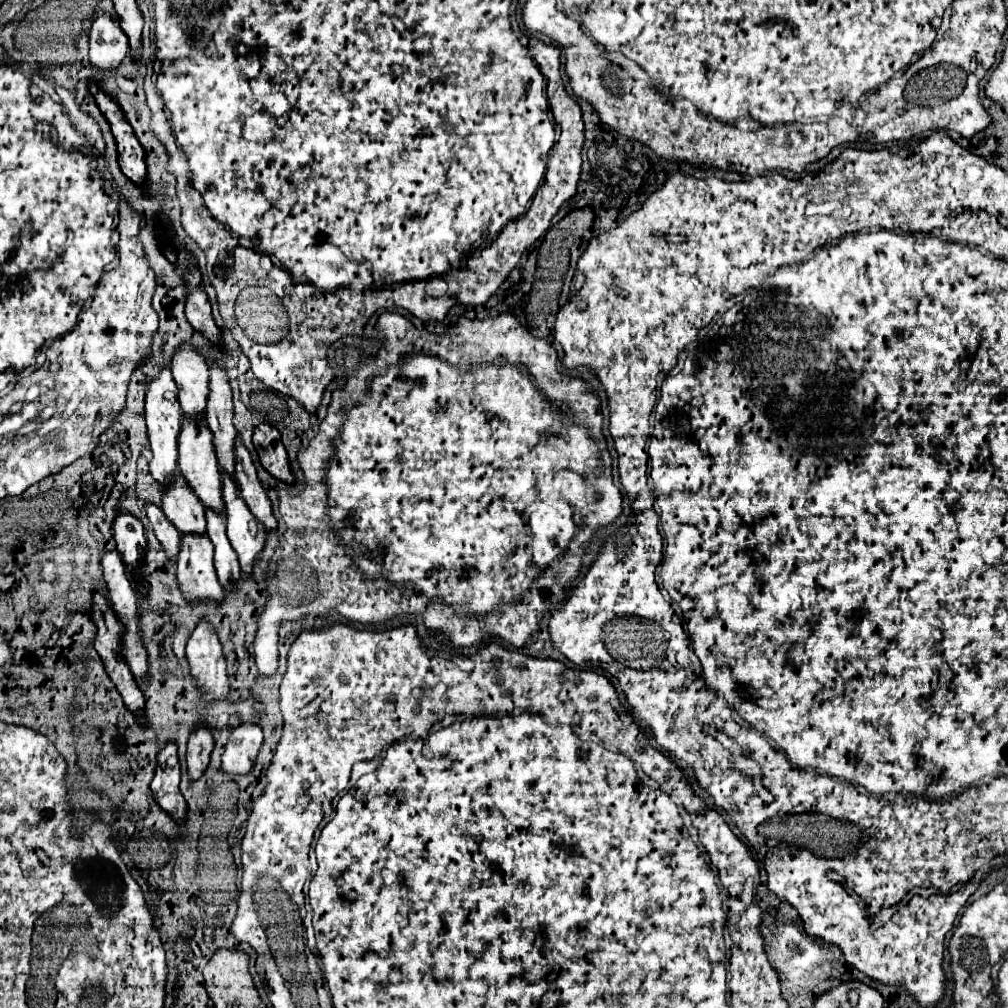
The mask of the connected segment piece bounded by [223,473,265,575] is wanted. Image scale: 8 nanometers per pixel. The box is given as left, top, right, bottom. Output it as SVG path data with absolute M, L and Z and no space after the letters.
M223 473L223 499L227 515L227 537L239 555L241 573L253 575L255 559L265 547L265 527L249 513L249 507L239 497L237 485Z

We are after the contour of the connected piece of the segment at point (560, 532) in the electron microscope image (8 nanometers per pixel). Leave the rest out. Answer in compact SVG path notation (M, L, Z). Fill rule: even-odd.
M383 313L383 315L381 315L381 317L379 317L379 323L377 323L377 331L381 331L381 333L385 333L385 339L387 339L387 341L385 341L385 345L383 345L383 347L381 347L381 349L379 349L379 355L377 355L377 357L375 357L375 359L367 359L367 363L365 363L365 365L361 365L361 367L359 367L359 369L357 369L357 371L353 371L353 375L351 375L351 377L349 377L349 379L347 379L347 385L345 385L345 389L343 389L343 391L335 391L335 393L333 393L333 401L331 401L331 403L329 403L329 415L327 415L327 417L325 417L325 419L323 419L323 423L321 423L321 427L319 427L319 433L317 433L317 437L315 437L315 439L313 439L313 441L311 441L311 443L309 443L309 447L305 447L305 449L301 449L301 451L299 451L299 465L301 465L301 469L303 469L303 473L305 473L305 479L307 479L307 485L305 485L305 489L303 489L303 491L301 491L301 495L297 495L297 497L293 497L293 495L289 495L289 493L285 493L285 491L279 491L279 499L281 499L281 507L279 507L279 509L281 509L281 517L283 517L283 521L285 521L285 523L287 523L287 527L289 527L289 529L287 529L287 531L285 531L285 533L283 533L283 537L281 537L281 547L279 547L279 549L277 549L277 551L275 551L275 555L273 555L273 567L271 567L271 569L269 569L269 571L271 571L271 575L269 575L269 579L267 579L267 587L269 587L269 589L267 589L267 591L269 591L269 595L271 595L271 599L269 599L269 601L267 601L267 605L265 605L265 611L263 611L263 613L261 613L261 617L259 617L259 631L257 631L257 637L255 637L255 659L257 659L257 669L259 669L259 675L263 675L263 677L271 677L271 675L275 675L275 673L277 673L277 667L279 667L279 651L277 651L277 643L279 643L279 639L277 639L277 631L279 631L279 625L281 625L281 621L295 621L295 619L299 619L299 617L305 617L305 615L317 615L317 617L327 617L327 615L329 615L329 613L337 613L337 615L341 615L341 617L345 617L345 619L351 619L351 621L359 621L359 623L381 623L381 621L387 621L387 619L391 619L391 617L393 617L393 615L395 615L395 613L399 613L399 611L411 611L411 613L415 613L415 611L419 611L419 613L423 613L423 619L425 619L425 625L427 625L427 627L433 627L433 629L439 629L439 631L443 631L443 633L447 633L447 631L445 631L445 629L453 629L453 625L457 625L457 627L459 627L459 625L461 625L461 623L463 623L463 625L461 625L461 627L463 627L463 629L461 629L461 627L459 627L459 629L457 629L457 631L461 631L461 635L457 635L457 639L453 639L453 637L451 637L451 635L449 635L449 639L451 639L451 641L453 641L453 645L457 645L457 647L467 647L467 645L473 645L473 643L475 643L475 641L479 641L479 639L481 639L481 637L483 637L483 635L491 635L491 637L501 637L501 639L505 639L505 641L507 641L507 643L511 643L511 645L515 645L515 647L523 647L523 645L525 645L525 641L527 641L527 639L529 639L529 637L531 637L531 633L533 633L533 631L537 631L537 629L539 629L539 613L541 613L541 611L545 611L545 609L547 609L547 601L545 601L545 593L547 593L547 587L545 587L545 581L551 581L551 583L553 583L553 585L555 585L555 583L557 583L557 585L559 585L559 583L563 583L563 581L567 581L567 579L575 579L575 575L577 575L577 571L579 571L579 567L581 567L581 555L583 555L583 543L587 543L587 541L573 541L573 543L571 543L571 549L567 549L567 545L569 545L569 541L571 541L571 539L573 539L573 535L575 535L575 533L577 533L577 531L579 531L579 527L581 527L581 521L583 521L583 529L591 529L591 531L595 531L595 529L599 529L599 527L603 527L603 525L609 525L609 523L611 523L611 521L615 521L615 519L617 519L617 517L619 517L619 515L621 515L621 505L623 505L623 499L621 499L621 491L619 491L619 489L617 489L617 487L615 487L615 485L613 485L613 479L611 479L611 455L609 455L609 451L607 451L607 445L605 445L605 437L603 437L603 435L601 435L601 421L603 421L603 417L601 417L601 415L599 415L599 399L597 399L597 397L595 397L595 395L593 395L593 393L589 393L589 391L587 391L587 383L585 383L585 381L583 381L583 379L573 379L573 377L571 377L571 379L565 379L565 375L563 375L563 373L561 373L561 371L559 371L559 369L557 369L557 351L555 351L555 349L553 349L553 347L551 347L551 345L549 345L549 343L547 343L547 341L541 341L541 339L537 339L537 337L533 337L533 335L531 335L531 333L529 333L529 331L527 331L527 329L525 329L525 327L523 327L523 325L521 325L521 323L519 323L519 321L517 321L517 317L513 317L513 315L499 315L499 317L495 317L495 319L485 319L485 321L471 321L471 319L465 319L465 317L461 317L461 319L459 319L459 323L457 323L457 325L455 325L455 327L453 327L453 331L451 331L451 333L447 333L447 335L433 335L433 333L427 333L427 331L421 331L421 333L419 333L419 331L417 331L417 329L415 329L415 327L413 327L413 325L411 325L411 321L409 321L409 319L405 319L405 317L403 317L403 315L399 315L399 313ZM463 359L473 359L473 365L475 365L475 367L473 367L473 369L471 369L471 371L463 371L463 369L461 369L461 367L451 367L451 365L449 365L449 363L453 363L453 365L461 365L461 363L463 363ZM383 369L387 369L387 373L385 373L385 375L383 375L383 377L375 377L375 379L373 379L373 377L374 377L374 376L378 376L378 375L381 375L381 374L382 374L382 373L381 373L381 372L379 372L379 371L383 371ZM521 371L525 371L525 373L527 373L527 375L529 375L529 377L531 377L531 379L533 379L533 381L535 381L535 383L537 383L537 385L539 385L539 389L541 389L541 391L545 391L545 395L547 395L547 397L549 397L549 399L547 399L547 397L545 397L545 395L543 395L543 393L541 393L541 391L539 391L539 389L537 389L537 387L533 387L533 381L531 381L531 379L529 379L529 377L527 377L527 375L525 375L525 373L521 373ZM549 401L551 401L551 403L567 403L567 407L569 407L569 409L571 409L571 411L573 411L573 413L571 413L571 417L577 417L577 419L583 419L583 423L585 423L585 427L589 427L589 431L587 431L587 429L585 429L585 427L583 427L583 425L579 425L579 423L575 423L575 421L571 421L571 419L569 419L569 417L567 417L567 415L565 415L565 413L559 413L559 411L557 411L557 407L555 407L555 405L551 405L551 403L549 403ZM325 467L329 467L329 469L327 469L327 489L329 489L329 505L327 505L327 491L325 491ZM589 473L601 473L601 475L599 475L599 477L597 477L597 479L593 479L593 485L595 485L595 487L597 487L597 495L595 495L595 491L593 491L593 485L591 485L591 483L589 483L589 481L587 481L587 475L589 475ZM329 517L331 517L331 521L333 521L333 525L335 525L335 529L337 529L337 533L339 533L339 535L341 535L341 539L343 539L343 543L345 543L345 545L347 545L347 551L349 551L349 553L351 553L351 557L353 557L353 559L349 559L349 553L347 553L347 551L345 551L345 545L343 545L343 543L341 543L341 539L337 539L337 535L333 535L333 527L329 527ZM375 577L385 577L385 579L387 579L387 581L391 581L391 583L397 583L397 585L409 585L409 587L415 587L415 591L417 591L417 593L423 593L423 595L427 595L427 597L429 597L429 599L433 599L433 601L441 601L441 603L445 603L445 605L449 605L449 607L453 607L453 609L459 609L459 611L449 611L449 607L441 607L441 603L433 603L433 601L427 601L427 599L421 599L421 597L419 597L419 595L415 595L415 593L411 593L411 595L409 595L409 593L407 593L407 589L403 589L403 587L397 587L397 585L391 585L391 583L385 583L385 579L375 579ZM463 611L465 611L465 613L479 613L479 615L471 615L471 617L469 617L469 615L465 615L465 619L461 619L461 613L463 613Z

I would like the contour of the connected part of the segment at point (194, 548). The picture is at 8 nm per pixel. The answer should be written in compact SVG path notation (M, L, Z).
M181 535L183 545L177 561L177 585L187 603L223 603L223 587L213 567L213 543L207 535Z

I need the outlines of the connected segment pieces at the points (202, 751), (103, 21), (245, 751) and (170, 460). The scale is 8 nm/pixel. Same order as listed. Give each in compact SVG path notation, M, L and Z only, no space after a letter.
M199 727L197 731L193 731L187 743L187 773L191 781L197 781L205 773L211 751L213 751L211 731L207 727Z
M101 13L89 29L89 59L101 69L115 69L129 51L129 39L111 15Z
M239 725L233 729L231 739L223 753L221 769L229 775L247 775L257 759L263 743L263 731L257 725Z
M169 367L161 369L161 373L149 381L147 385L147 399L145 399L145 419L149 429L149 443L153 451L153 461L149 463L149 471L153 479L161 487L169 487L177 473L177 431L181 431L181 405L177 403L177 387L171 377Z

